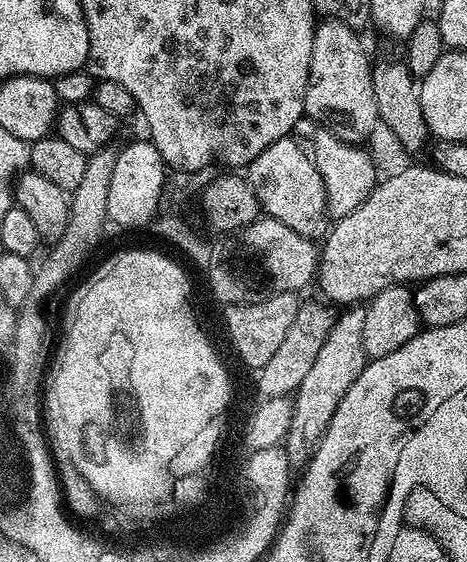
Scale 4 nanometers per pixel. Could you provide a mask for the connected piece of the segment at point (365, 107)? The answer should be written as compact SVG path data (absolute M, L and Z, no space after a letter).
M323 18L314 28L312 65L304 97L304 115L323 123L340 141L365 144L366 138L379 126L376 97L372 89L372 58L366 52L355 28L339 19Z

